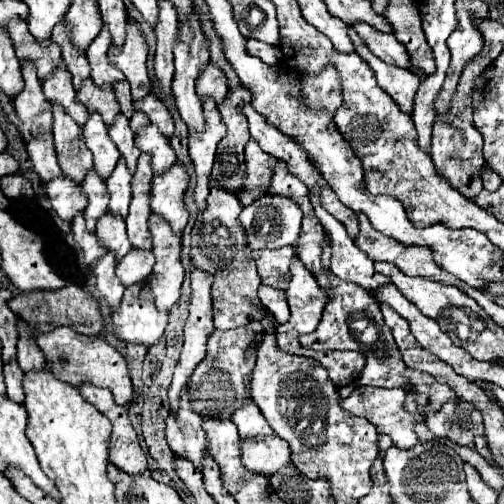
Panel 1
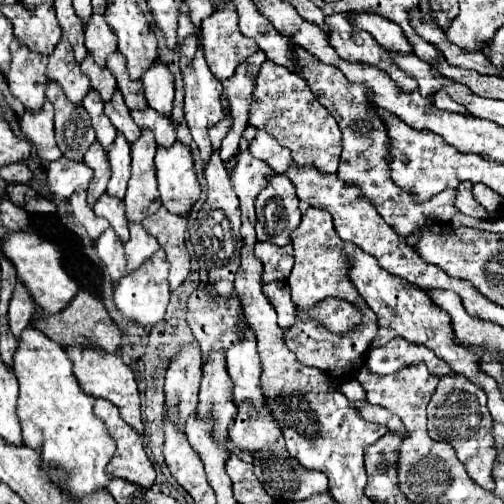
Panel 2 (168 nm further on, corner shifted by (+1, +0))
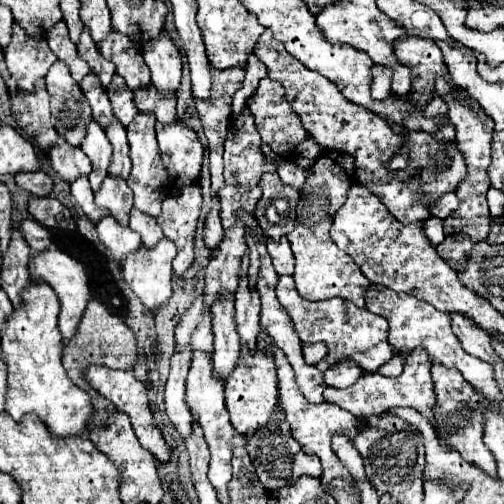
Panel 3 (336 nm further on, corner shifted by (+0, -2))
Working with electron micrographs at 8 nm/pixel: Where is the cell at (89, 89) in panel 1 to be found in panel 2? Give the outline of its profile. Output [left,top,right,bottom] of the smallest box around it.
[80,54,116,102]

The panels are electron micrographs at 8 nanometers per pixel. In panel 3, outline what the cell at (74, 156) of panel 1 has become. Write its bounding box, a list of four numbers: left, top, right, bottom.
[47,62,91,146]

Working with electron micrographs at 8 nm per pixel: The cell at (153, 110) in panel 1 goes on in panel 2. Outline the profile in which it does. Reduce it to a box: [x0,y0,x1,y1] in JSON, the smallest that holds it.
[142,62,174,116]

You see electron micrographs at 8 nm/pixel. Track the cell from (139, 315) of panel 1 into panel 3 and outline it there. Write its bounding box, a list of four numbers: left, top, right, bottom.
[123,238,175,310]

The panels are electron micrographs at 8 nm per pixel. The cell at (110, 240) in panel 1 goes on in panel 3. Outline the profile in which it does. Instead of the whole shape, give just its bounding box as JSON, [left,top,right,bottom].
[95,176,133,226]

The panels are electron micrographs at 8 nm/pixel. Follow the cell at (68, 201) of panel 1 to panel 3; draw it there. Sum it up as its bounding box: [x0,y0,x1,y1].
[49,138,91,182]

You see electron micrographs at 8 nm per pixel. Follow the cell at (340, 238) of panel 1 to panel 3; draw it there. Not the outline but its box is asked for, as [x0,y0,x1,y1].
[367,284,499,400]

